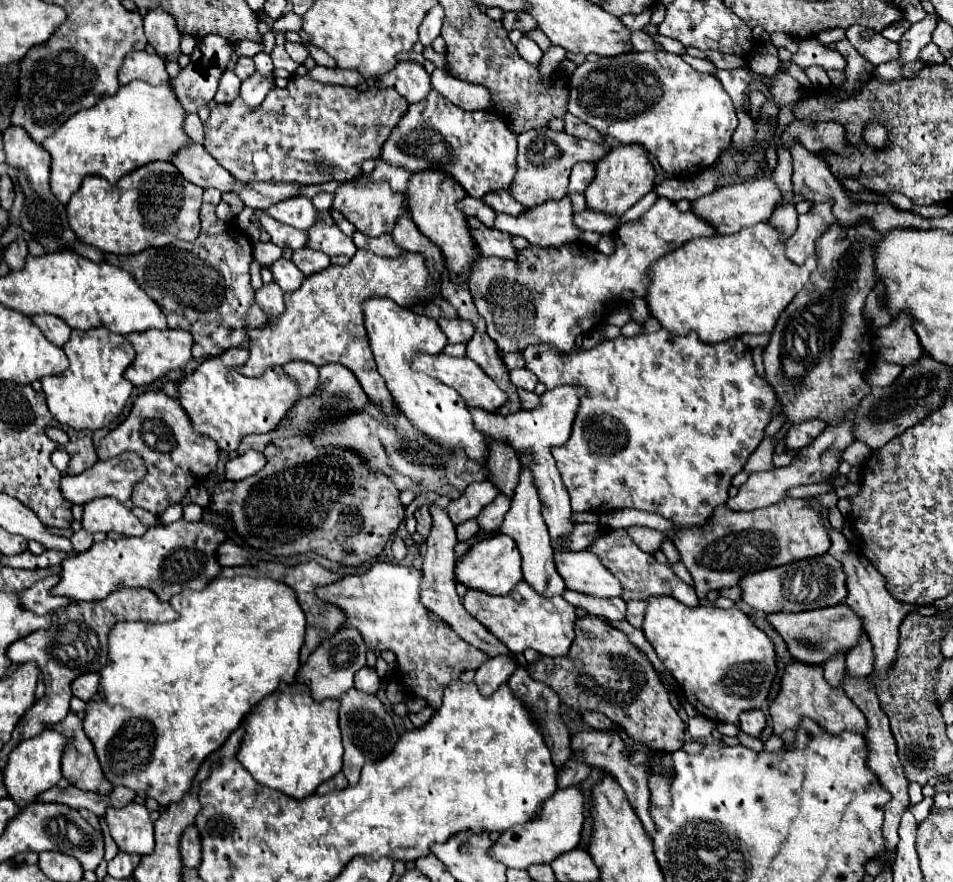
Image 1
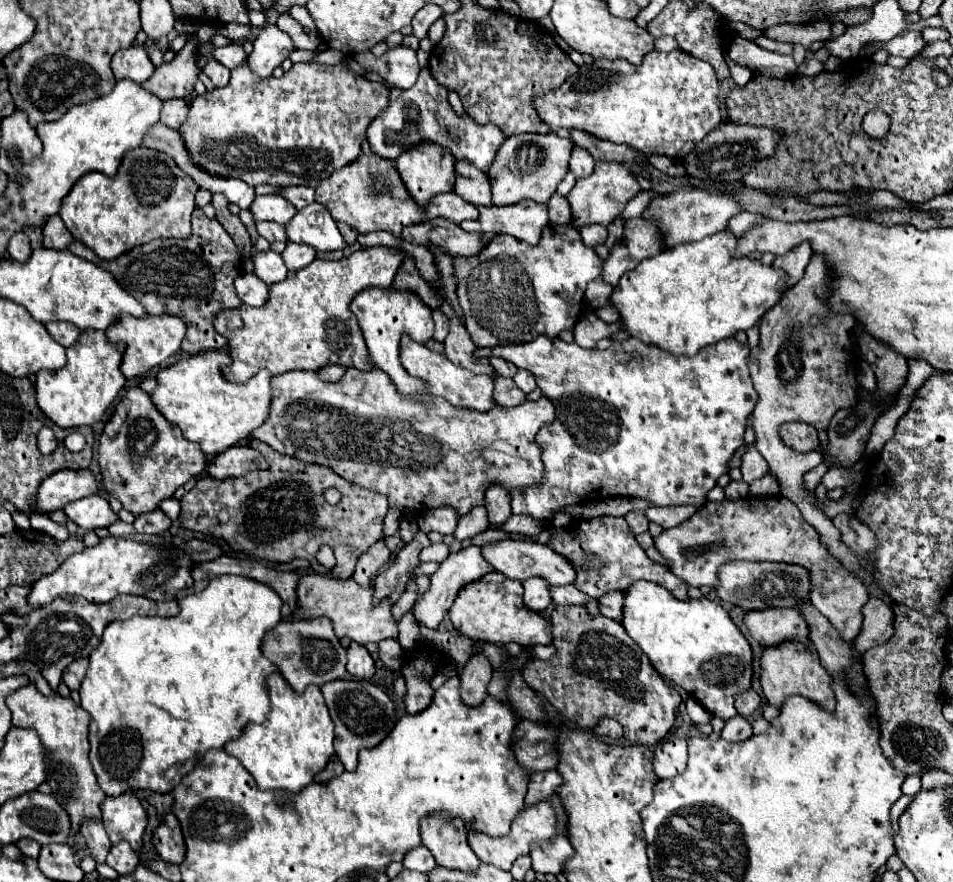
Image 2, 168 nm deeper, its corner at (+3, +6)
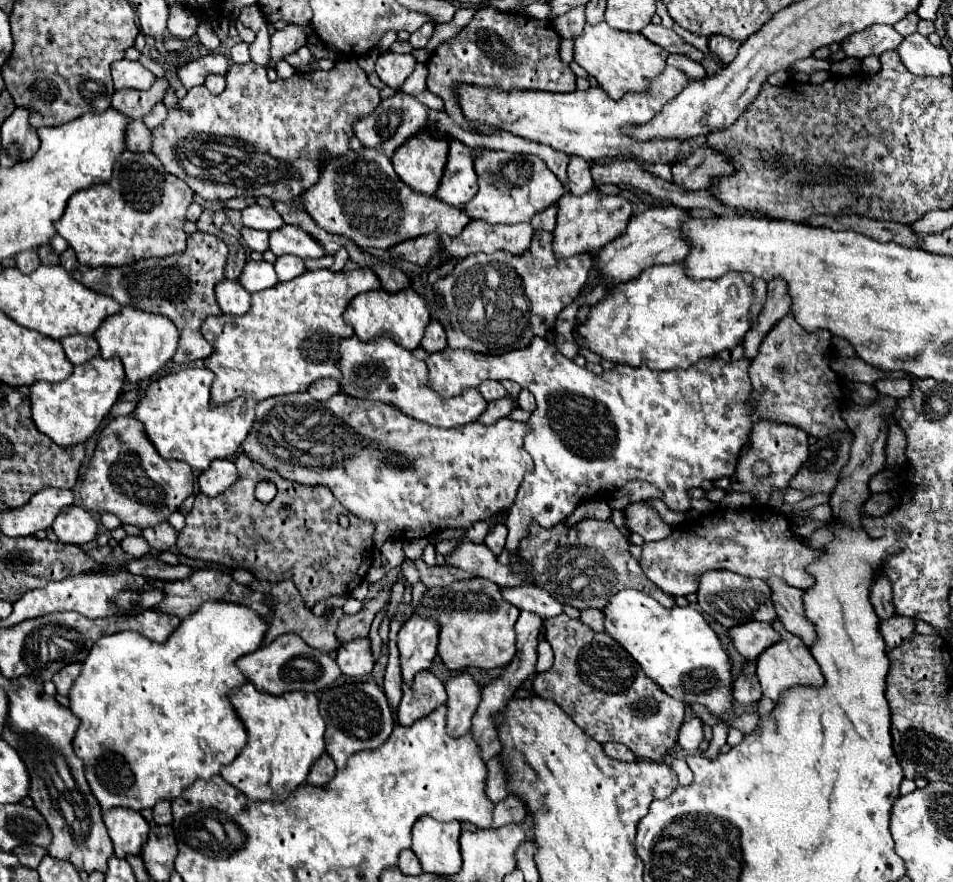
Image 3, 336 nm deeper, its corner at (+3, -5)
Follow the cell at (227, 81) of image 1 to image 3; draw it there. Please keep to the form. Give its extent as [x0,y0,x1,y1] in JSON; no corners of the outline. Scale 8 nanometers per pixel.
[204,75,224,93]

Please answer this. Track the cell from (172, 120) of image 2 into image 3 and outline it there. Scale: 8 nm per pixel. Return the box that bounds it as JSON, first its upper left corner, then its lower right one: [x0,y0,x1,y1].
[144,103,168,129]

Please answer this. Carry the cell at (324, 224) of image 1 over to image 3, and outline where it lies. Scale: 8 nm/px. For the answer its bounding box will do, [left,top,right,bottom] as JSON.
[270,225,326,259]

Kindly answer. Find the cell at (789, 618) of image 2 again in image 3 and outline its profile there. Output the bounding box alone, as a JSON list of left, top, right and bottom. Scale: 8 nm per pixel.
[728,621,780,659]

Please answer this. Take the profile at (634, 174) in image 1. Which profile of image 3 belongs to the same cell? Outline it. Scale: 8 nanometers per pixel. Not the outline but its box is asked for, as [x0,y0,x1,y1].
[552,189,632,259]

